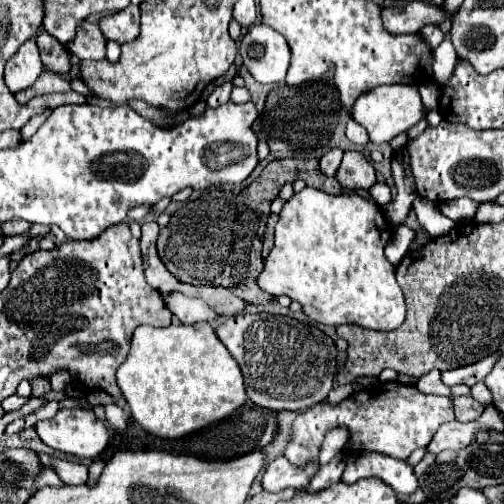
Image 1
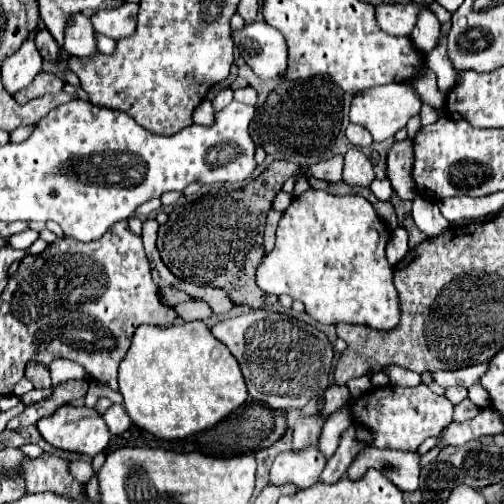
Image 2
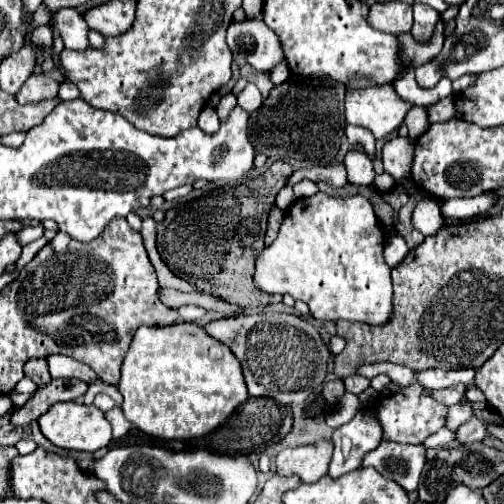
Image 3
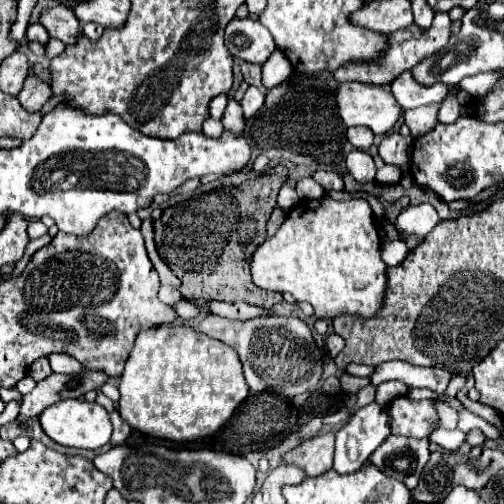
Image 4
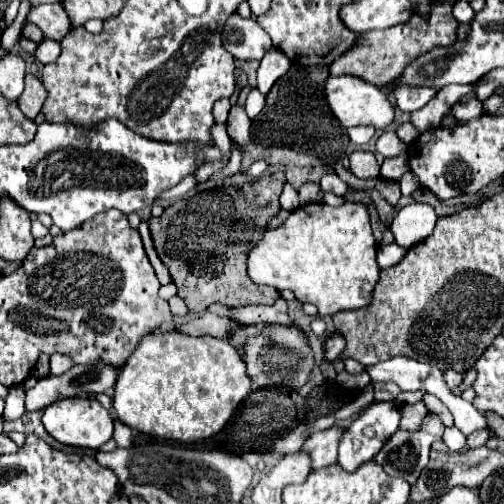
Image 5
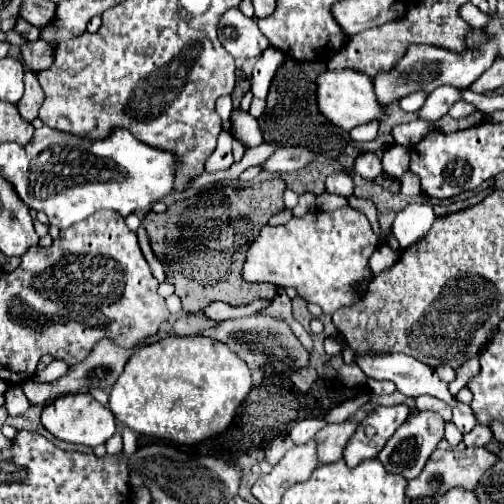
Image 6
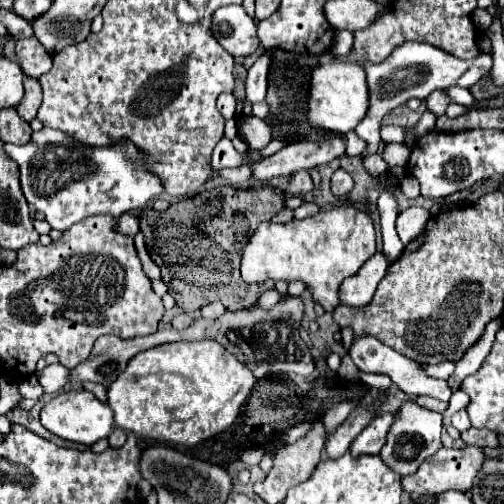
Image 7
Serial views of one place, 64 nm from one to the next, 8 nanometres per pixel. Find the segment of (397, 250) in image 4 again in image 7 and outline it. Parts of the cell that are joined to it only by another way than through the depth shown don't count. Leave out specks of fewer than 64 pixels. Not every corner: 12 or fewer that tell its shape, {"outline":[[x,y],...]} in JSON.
{"outline":[[376,252],[340,286],[342,304],[368,304],[390,266]]}

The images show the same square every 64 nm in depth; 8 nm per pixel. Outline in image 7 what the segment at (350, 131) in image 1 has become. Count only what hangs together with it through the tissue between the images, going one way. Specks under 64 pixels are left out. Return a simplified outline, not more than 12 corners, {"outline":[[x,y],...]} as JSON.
{"outline":[[420,42],[364,64],[368,116],[354,132],[378,150],[380,122],[410,98],[470,88],[492,54],[460,60]]}

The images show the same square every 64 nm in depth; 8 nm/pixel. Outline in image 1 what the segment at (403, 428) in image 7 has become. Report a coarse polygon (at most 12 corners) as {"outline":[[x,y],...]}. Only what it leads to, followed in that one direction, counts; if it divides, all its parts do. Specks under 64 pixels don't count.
{"outline":[[382,454],[346,458],[342,482],[376,476],[398,494],[412,494],[418,478],[404,460]]}

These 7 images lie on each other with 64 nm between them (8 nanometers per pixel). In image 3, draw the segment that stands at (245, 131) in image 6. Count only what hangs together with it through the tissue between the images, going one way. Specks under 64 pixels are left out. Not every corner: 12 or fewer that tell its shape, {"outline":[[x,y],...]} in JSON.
{"outline":[[232,92],[220,98],[218,116],[226,118],[236,104],[236,96]]}

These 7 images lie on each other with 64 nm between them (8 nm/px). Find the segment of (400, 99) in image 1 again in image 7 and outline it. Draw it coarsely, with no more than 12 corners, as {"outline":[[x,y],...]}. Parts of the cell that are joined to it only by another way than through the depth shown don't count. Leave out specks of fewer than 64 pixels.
{"outline":[[322,54],[312,72],[310,124],[350,132],[368,112],[358,64]]}

